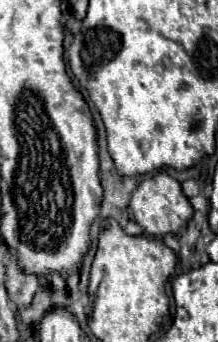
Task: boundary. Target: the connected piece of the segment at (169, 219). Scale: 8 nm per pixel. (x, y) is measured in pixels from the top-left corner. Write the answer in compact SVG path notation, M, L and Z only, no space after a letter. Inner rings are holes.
M157 172L157 174L145 178L139 184L139 188L133 192L129 210L135 218L135 222L143 228L143 232L147 236L155 236L155 238L163 238L169 232L177 234L193 218L193 208L181 190L181 184L175 178L171 178L167 172Z

